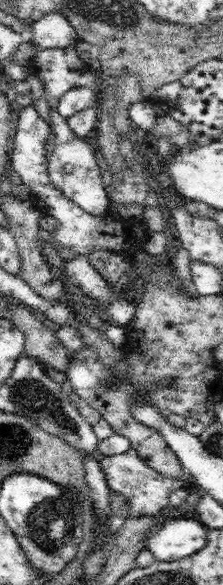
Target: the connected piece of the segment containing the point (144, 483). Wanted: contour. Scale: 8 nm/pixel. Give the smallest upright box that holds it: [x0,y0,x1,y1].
[98,448,187,517]

